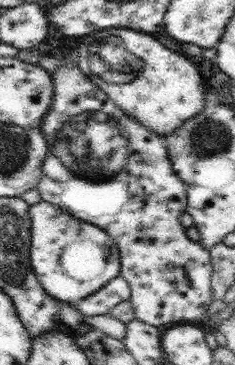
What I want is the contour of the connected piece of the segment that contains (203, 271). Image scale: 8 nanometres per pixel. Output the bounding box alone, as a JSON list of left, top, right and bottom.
[36,58,213,327]

